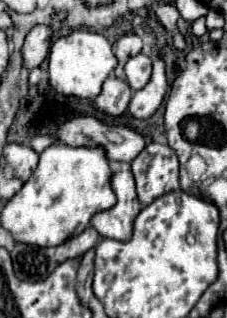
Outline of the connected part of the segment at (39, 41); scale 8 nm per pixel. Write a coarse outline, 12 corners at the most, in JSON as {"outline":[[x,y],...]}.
{"outline":[[35,26],[21,48],[23,68],[41,66],[51,28]]}

